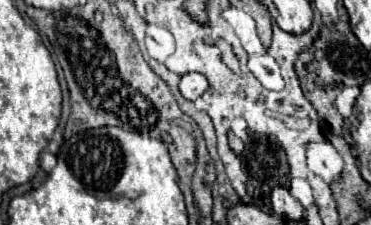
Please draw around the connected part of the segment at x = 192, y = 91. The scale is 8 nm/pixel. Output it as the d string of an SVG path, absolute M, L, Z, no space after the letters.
M188 73L182 77L180 81L180 93L188 99L188 101L196 101L204 91L208 89L208 81L204 75L200 73Z

